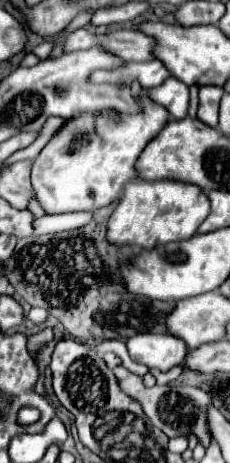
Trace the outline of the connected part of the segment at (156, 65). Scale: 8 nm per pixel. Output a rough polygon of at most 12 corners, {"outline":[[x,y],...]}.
{"outline":[[161,60],[127,62],[121,72],[95,72],[93,82],[135,78],[143,88],[163,84],[171,72]]}

